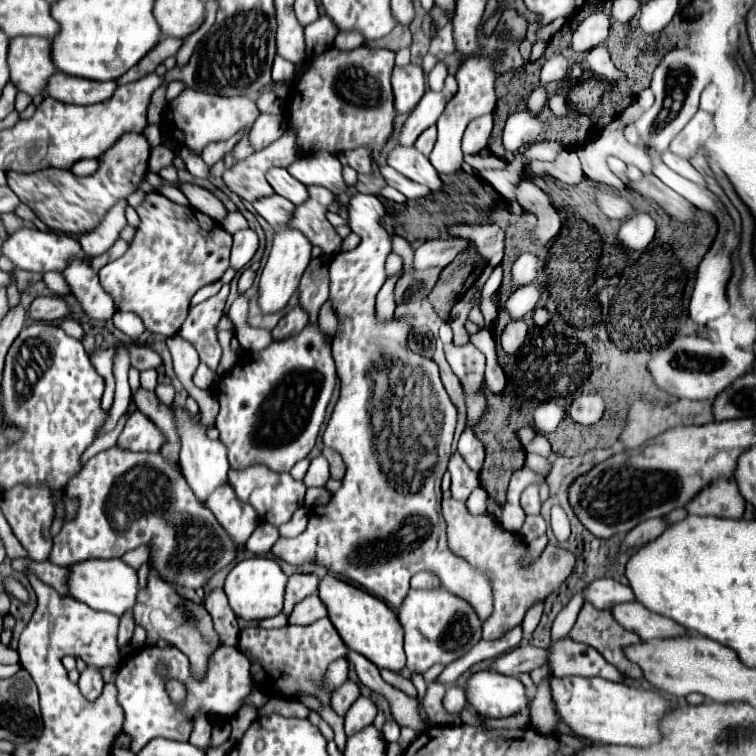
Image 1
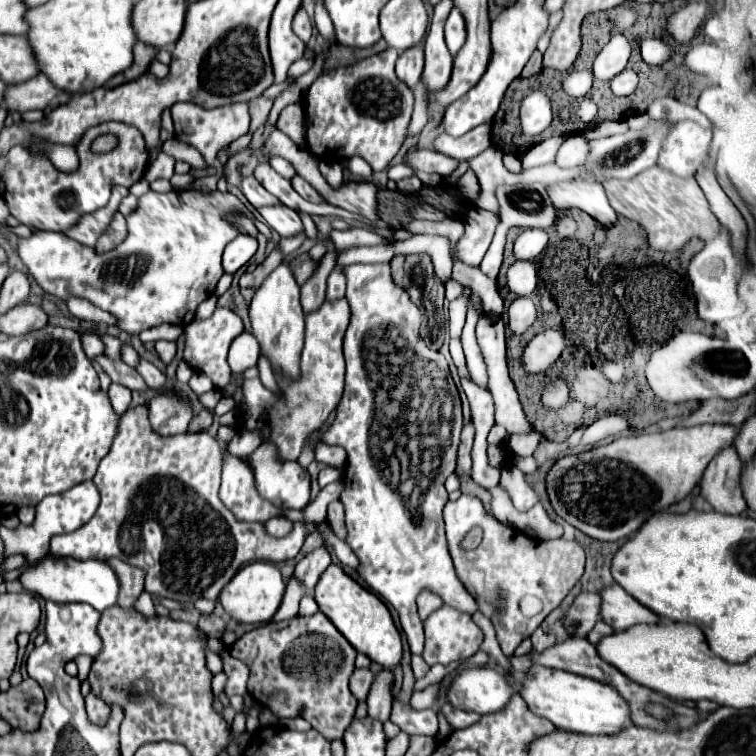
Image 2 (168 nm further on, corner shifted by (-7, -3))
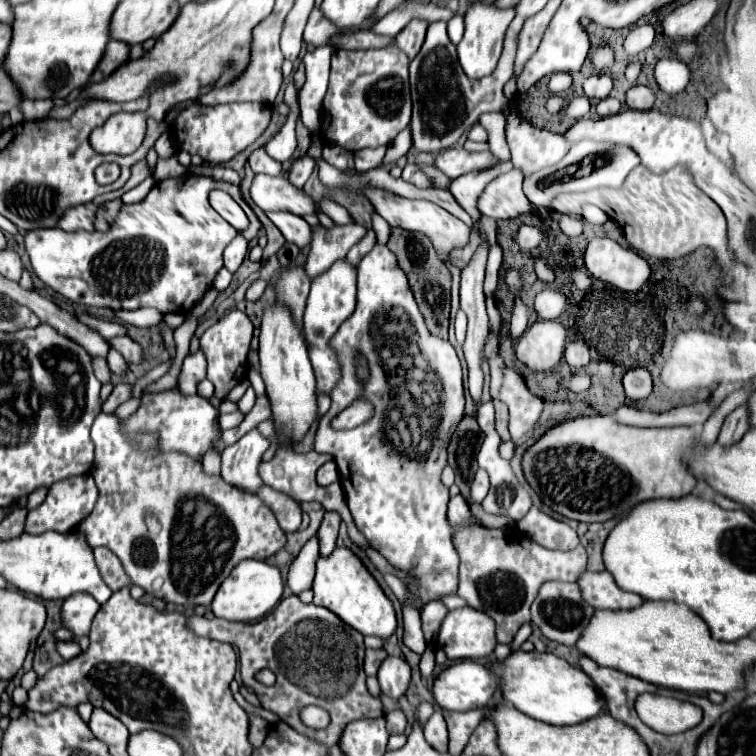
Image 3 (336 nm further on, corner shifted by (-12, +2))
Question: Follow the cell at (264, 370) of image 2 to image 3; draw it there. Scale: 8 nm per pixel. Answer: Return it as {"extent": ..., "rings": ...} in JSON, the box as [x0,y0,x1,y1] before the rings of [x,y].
{"extent":[222,429,270,493],"rings":[[[258,429],[248,431],[238,443],[222,451],[222,479],[242,491],[256,493],[256,489],[262,485],[258,463],[268,447],[270,441],[262,437]]]}

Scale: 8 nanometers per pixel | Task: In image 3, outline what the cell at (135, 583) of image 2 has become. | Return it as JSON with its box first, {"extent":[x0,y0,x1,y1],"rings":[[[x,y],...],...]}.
{"extent":[94,547,132,591],"rings":[[[96,547],[94,557],[96,557],[96,565],[100,569],[100,575],[102,575],[104,583],[112,591],[118,591],[118,589],[122,589],[126,585],[132,585],[132,581],[128,581],[128,575],[124,573],[124,567],[122,567],[120,559],[110,549]]]}

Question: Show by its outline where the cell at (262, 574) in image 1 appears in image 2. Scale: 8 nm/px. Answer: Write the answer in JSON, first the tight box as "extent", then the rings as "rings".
{"extent":[219,562,285,624],"rings":[[[251,562],[243,566],[235,578],[225,586],[225,590],[219,594],[219,602],[227,610],[231,618],[243,624],[267,624],[275,616],[277,608],[281,606],[285,592],[285,582],[279,572],[279,568],[271,562]]]}

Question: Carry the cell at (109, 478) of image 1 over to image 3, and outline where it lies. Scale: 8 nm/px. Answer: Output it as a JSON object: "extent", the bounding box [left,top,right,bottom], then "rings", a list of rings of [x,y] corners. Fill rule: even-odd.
{"extent":[78,413,286,607],"rings":[[[100,413],[100,415],[94,419],[94,425],[92,425],[92,443],[96,445],[96,459],[94,459],[94,463],[92,463],[90,475],[94,477],[94,481],[96,481],[96,485],[98,485],[100,497],[98,497],[98,503],[96,503],[94,511],[78,525],[78,529],[88,537],[90,547],[100,547],[100,545],[104,545],[104,547],[108,547],[112,553],[116,553],[116,557],[122,561],[124,571],[126,571],[126,575],[130,577],[130,581],[132,581],[134,585],[142,587],[144,593],[148,593],[148,595],[152,595],[152,597],[156,597],[156,599],[164,599],[166,603],[176,603],[176,605],[192,605],[192,607],[196,607],[196,605],[210,605],[210,601],[212,601],[214,593],[218,591],[220,583],[228,577],[228,573],[230,573],[240,561],[244,561],[244,559],[266,559],[266,557],[274,555],[278,549],[284,547],[284,543],[286,543],[284,531],[280,529],[280,525],[278,525],[274,513],[272,513],[258,497],[254,497],[254,495],[250,495],[250,493],[246,493],[246,491],[240,491],[240,489],[228,485],[222,477],[210,477],[210,475],[202,473],[200,461],[196,461],[196,459],[192,459],[192,457],[188,457],[188,455],[184,455],[184,453],[166,453],[166,455],[158,453],[158,449],[156,449],[156,437],[152,437],[152,435],[140,435],[138,441],[140,441],[140,445],[134,445],[134,443],[130,443],[130,439],[128,439],[124,433],[120,433],[120,421],[118,421],[114,415]],[[148,511],[150,511],[152,515],[156,515],[156,519],[158,519],[158,523],[160,523],[160,531],[158,531],[158,533],[150,533],[150,531],[148,531],[148,525],[146,525],[146,513],[148,513]]]}

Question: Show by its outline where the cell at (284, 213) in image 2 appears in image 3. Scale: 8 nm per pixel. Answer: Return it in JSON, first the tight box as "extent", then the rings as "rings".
{"extent":[268,213,312,251],"rings":[[[268,213],[268,217],[282,231],[282,235],[286,237],[286,241],[292,243],[292,245],[298,245],[300,251],[310,243],[312,229],[310,229],[310,225],[300,215],[292,215],[292,213]]]}

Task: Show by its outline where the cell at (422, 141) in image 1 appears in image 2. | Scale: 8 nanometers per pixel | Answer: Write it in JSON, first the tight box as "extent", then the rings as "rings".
{"extent":[433,124,491,160],"rings":[[[487,124],[467,132],[463,138],[451,138],[441,134],[433,140],[433,150],[447,154],[455,160],[471,160],[491,146],[491,128]]]}

